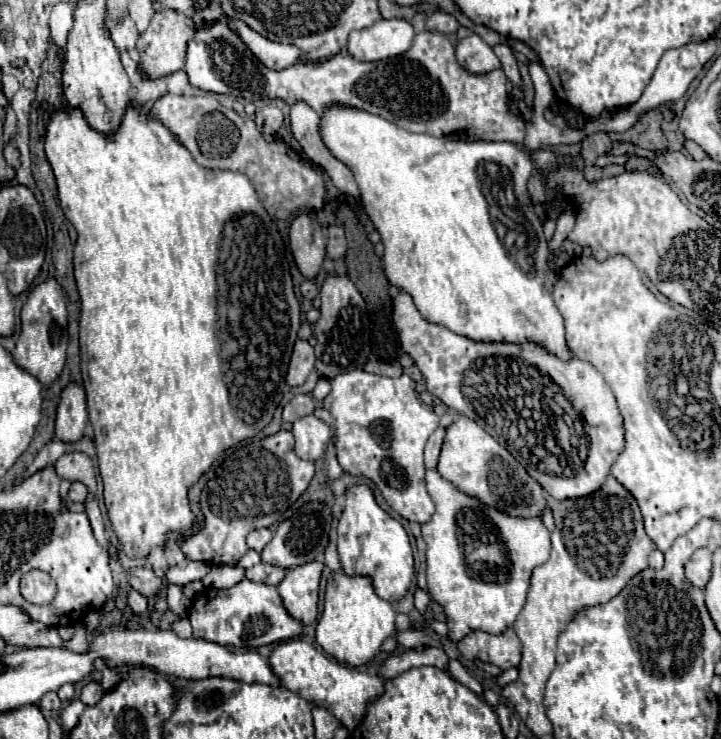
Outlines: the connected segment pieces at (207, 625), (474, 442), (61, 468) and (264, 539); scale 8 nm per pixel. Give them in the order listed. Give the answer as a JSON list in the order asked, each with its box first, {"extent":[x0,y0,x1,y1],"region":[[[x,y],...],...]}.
[{"extent":[188,580,302,648],"region":[[[242,580],[228,590],[206,588],[194,598],[188,620],[192,622],[194,638],[234,648],[258,648],[296,638],[302,632],[302,624],[284,610],[276,588],[268,584],[252,584],[250,580]]]},{"extent":[438,416,546,516],"region":[[[456,416],[456,420],[446,428],[438,472],[446,480],[452,480],[452,484],[462,492],[468,492],[470,496],[476,496],[478,500],[484,500],[512,516],[538,516],[546,508],[542,486],[526,474],[520,462],[504,446],[500,446],[468,416]]]},{"extent":[54,452,96,494],"region":[[[80,452],[64,454],[54,464],[54,468],[60,478],[66,478],[70,482],[82,482],[90,494],[96,494],[96,472],[94,472],[92,460],[86,454],[80,454]]]},{"extent":[248,528,272,552],"region":[[[260,528],[260,530],[254,530],[248,534],[248,548],[256,550],[256,552],[262,552],[262,548],[272,540],[272,532],[268,528]]]}]

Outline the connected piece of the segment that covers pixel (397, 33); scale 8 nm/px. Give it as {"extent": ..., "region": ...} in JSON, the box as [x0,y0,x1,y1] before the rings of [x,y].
{"extent":[348,20,414,62],"region":[[[378,20],[370,28],[356,30],[348,38],[348,52],[362,62],[378,62],[404,54],[414,40],[412,24],[406,20]]]}

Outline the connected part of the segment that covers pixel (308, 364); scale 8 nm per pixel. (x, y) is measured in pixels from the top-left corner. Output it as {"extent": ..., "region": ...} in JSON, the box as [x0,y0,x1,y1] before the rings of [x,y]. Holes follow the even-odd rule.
{"extent":[288,340,314,386],"region":[[[296,340],[294,352],[292,352],[292,362],[288,366],[288,382],[290,382],[290,386],[302,384],[312,368],[314,368],[314,348],[306,340]],[[298,370],[302,370],[306,374],[296,374]]]}

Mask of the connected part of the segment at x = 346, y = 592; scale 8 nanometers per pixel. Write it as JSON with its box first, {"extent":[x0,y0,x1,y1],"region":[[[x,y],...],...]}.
{"extent":[316,570,396,666],"region":[[[336,570],[328,576],[324,610],[316,626],[316,642],[324,648],[326,654],[334,656],[336,660],[360,666],[370,662],[378,652],[380,644],[396,632],[394,616],[394,606],[374,592],[370,576],[346,576],[344,570]]]}

